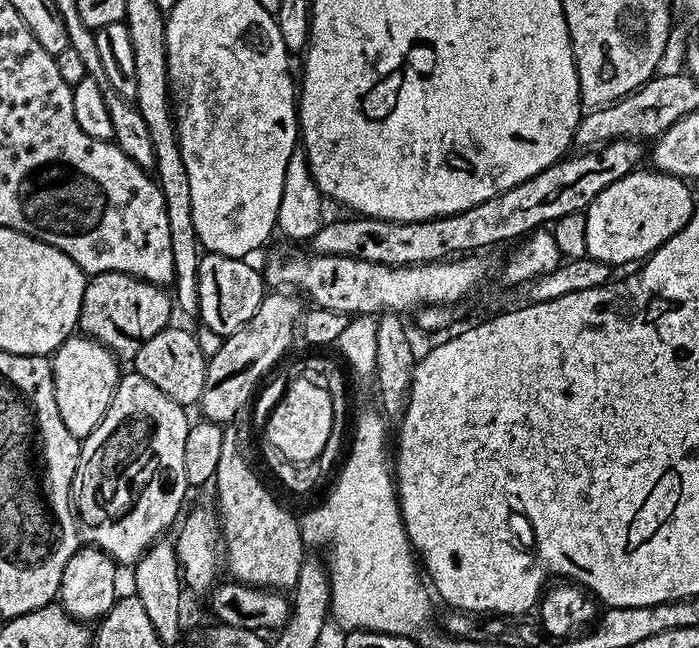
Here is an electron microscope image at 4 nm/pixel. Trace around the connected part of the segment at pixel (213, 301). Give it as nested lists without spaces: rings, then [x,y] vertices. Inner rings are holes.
[[[208,252],[201,255],[198,266],[198,313],[199,319],[204,319],[204,324],[216,335],[223,338],[234,334],[250,318],[254,318],[254,310],[264,300],[266,285],[264,277],[248,265],[247,259],[239,256],[223,256],[217,252]]]

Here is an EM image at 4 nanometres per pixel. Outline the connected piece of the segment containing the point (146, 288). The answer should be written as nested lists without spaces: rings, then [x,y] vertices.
[[[97,272],[85,283],[80,307],[79,331],[103,344],[113,356],[131,362],[142,342],[173,323],[174,300],[159,284],[151,284],[121,272]]]

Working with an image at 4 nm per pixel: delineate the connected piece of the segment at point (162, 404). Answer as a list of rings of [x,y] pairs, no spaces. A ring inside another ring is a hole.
[[[128,370],[121,375],[116,385],[108,413],[89,436],[83,437],[74,485],[74,511],[78,517],[78,531],[85,545],[102,549],[117,565],[135,565],[165,535],[164,531],[172,523],[172,527],[177,523],[181,515],[180,503],[184,495],[190,492],[186,469],[182,463],[182,450],[186,447],[186,434],[190,427],[190,419],[184,412],[187,412],[185,405],[162,394],[162,390],[158,390],[154,382],[146,382],[142,374]]]

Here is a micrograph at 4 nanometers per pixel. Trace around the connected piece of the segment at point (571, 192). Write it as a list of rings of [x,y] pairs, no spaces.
[[[609,140],[606,144],[601,144],[594,148],[587,150],[580,150],[573,154],[565,155],[563,158],[551,164],[546,170],[542,170],[538,174],[534,174],[530,178],[526,178],[526,182],[518,182],[514,186],[510,186],[510,190],[506,190],[502,194],[498,194],[494,198],[486,198],[486,202],[478,202],[478,206],[470,206],[470,210],[462,210],[458,214],[450,214],[449,216],[439,216],[433,220],[419,220],[418,222],[394,222],[393,220],[376,220],[373,216],[357,215],[356,220],[332,220],[329,219],[321,229],[310,239],[311,251],[317,256],[345,256],[346,258],[358,258],[365,260],[371,264],[389,264],[395,268],[404,268],[407,264],[433,264],[435,260],[447,260],[449,258],[459,257],[461,254],[476,254],[481,250],[488,250],[484,248],[492,248],[495,244],[508,244],[519,241],[521,238],[528,235],[529,232],[534,232],[543,229],[545,226],[551,224],[558,218],[562,218],[562,214],[574,214],[575,212],[584,212],[589,206],[590,202],[594,202],[594,198],[598,198],[598,194],[602,194],[602,190],[606,190],[606,186],[610,186],[614,182],[618,182],[618,178],[626,178],[626,174],[637,171],[641,167],[640,159],[645,159],[646,148],[640,140]]]

